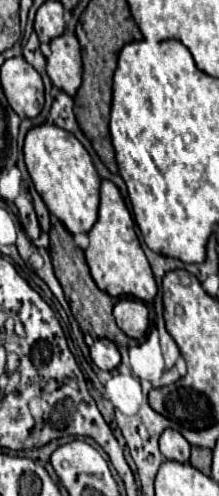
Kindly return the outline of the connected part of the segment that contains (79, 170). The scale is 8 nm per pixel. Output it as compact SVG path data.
M54 124L32 128L24 140L24 162L48 210L60 218L70 234L88 232L96 224L100 204L100 176L86 148L70 132Z

